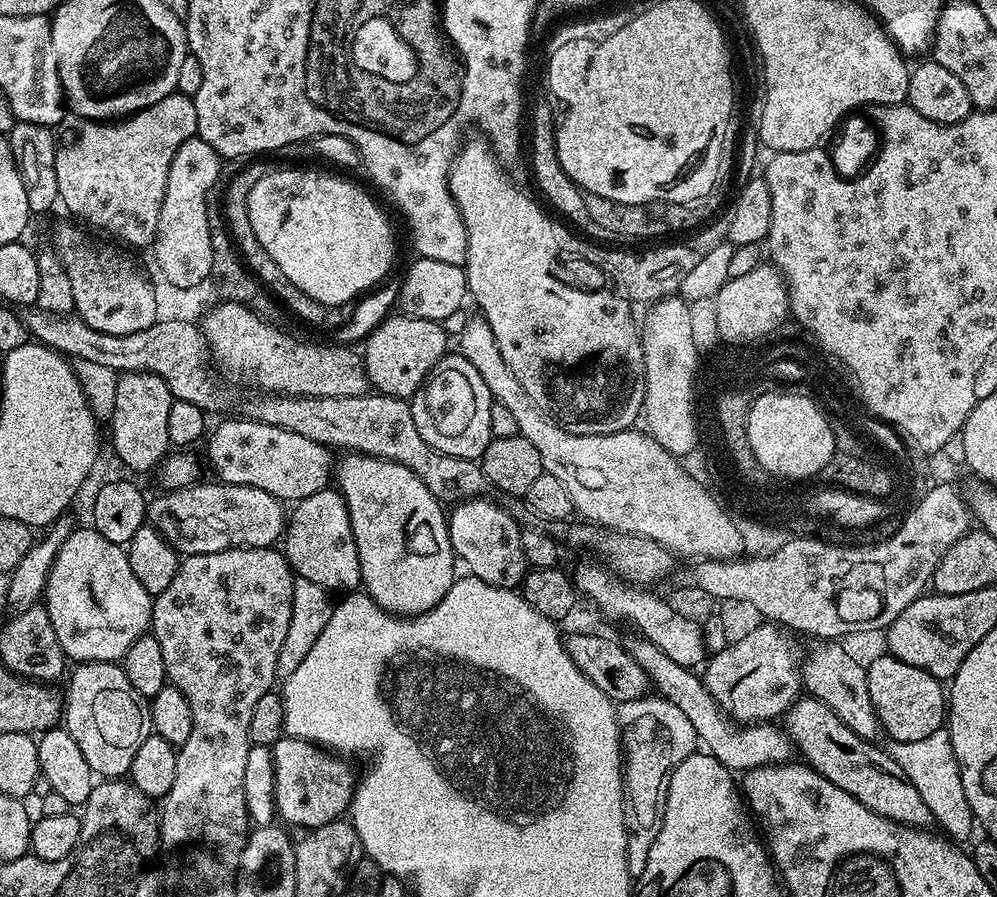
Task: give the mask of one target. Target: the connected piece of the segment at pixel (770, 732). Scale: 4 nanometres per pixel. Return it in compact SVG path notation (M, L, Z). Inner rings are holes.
M641 636L633 637L623 639L624 649L634 658L638 666L645 670L651 687L663 700L678 706L678 710L681 710L691 722L697 739L709 755L718 758L729 771L745 772L766 764L787 763L793 757L791 754L794 754L794 746L790 738L780 728L779 730L776 728L777 725L770 722L739 725L732 721L724 715L715 698L709 694L703 679L693 669L679 666L678 662L671 661L648 639ZM732 735L735 736L733 742Z

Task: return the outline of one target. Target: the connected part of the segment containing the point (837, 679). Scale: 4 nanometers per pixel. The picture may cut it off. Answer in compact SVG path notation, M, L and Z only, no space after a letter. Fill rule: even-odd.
M831 640L817 643L817 647L811 652L808 659L801 667L801 683L803 689L813 698L823 701L838 717L856 734L865 740L877 739L877 734L881 733L880 720L877 718L873 703L870 699L869 680L867 667L864 667L852 659L843 643Z

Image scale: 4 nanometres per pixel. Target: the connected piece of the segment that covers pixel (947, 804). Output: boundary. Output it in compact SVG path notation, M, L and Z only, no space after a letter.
M947 727L934 730L934 734L928 735L927 738L918 738L918 742L888 740L886 751L902 768L906 778L914 782L914 790L922 794L922 802L930 806L935 827L953 842L964 842L960 840L968 839L971 841L972 827L975 829L978 821L966 802L966 790L962 790L962 774Z

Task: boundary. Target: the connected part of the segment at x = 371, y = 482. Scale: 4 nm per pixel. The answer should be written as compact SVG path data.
M359 454L345 455L345 460L338 464L334 476L335 487L344 495L344 501L350 514L350 526L354 530L354 542L358 546L358 562L363 591L382 610L393 616L420 616L428 612L450 590L452 581L457 579L458 560L452 550L448 533L448 516L443 512L441 501L414 474L393 460L383 460L377 456Z

